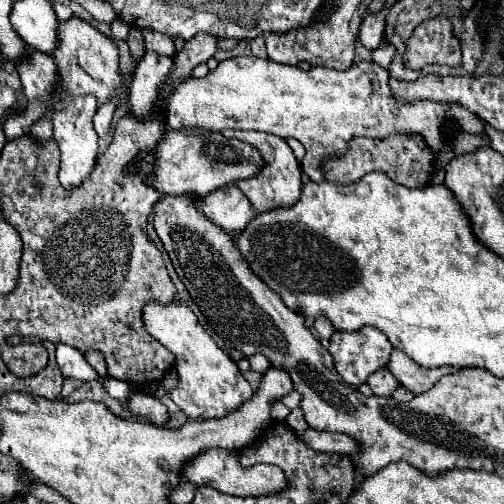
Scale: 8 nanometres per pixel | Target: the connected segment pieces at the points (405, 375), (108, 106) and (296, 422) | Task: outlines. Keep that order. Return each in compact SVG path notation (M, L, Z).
M397 348L391 352L387 368L401 382L401 386L405 386L407 390L415 394L427 392L443 374L449 374L449 370L453 370L445 366L439 366L439 368L417 366L417 362L413 362L403 350L397 350Z
M105 102L103 106L99 106L97 114L95 114L95 130L99 136L105 136L109 132L109 126L111 126L111 118L113 118L113 110L115 110L115 104L111 102Z
M291 410L291 414L287 416L287 424L297 432L303 432L309 428L309 424L305 424L305 420L303 420L303 414L297 410Z

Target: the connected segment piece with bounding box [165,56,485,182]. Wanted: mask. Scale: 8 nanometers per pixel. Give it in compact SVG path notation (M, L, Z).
M237 56L225 62L219 62L215 70L209 72L207 78L193 78L177 84L173 92L169 94L169 106L167 106L167 118L165 124L169 130L181 130L181 128L205 128L205 130L225 130L225 128L237 128L237 130L261 130L269 132L281 138L295 138L299 140L307 154L303 158L303 172L309 176L313 182L323 180L323 172L319 168L319 162L327 152L345 152L347 144L355 136L373 136L373 138L385 138L391 134L425 134L425 140L435 154L435 166L444 167L450 162L455 154L444 141L439 130L445 118L457 120L461 124L461 130L467 134L483 136L485 126L483 122L471 114L469 110L455 106L455 104L439 104L439 102L413 102L413 104L399 104L391 96L389 88L389 72L381 68L375 62L359 62L353 64L349 70L333 70L333 68L311 68L311 70L301 70L299 66L289 66L289 64L279 64L273 60L263 60L255 56Z

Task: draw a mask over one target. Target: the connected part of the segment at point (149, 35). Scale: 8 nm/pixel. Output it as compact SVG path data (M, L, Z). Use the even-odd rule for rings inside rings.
M145 28L143 34L145 34L147 52L159 52L159 54L169 54L169 56L175 54L175 44L173 44L173 38L171 36L159 34L159 32L149 30L149 28Z

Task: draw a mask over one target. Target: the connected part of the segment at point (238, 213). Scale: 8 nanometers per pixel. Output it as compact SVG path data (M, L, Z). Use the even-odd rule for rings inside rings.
M235 184L215 190L205 198L199 198L197 208L201 208L209 220L213 220L217 226L231 234L239 234L245 224L255 218L251 202Z

